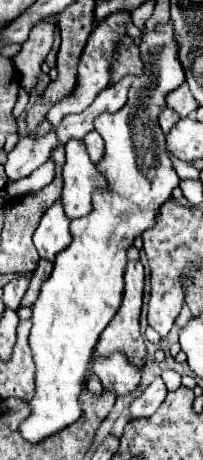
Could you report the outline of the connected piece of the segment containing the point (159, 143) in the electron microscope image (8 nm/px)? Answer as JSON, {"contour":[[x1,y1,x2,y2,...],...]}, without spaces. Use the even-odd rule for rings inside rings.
{"contour":[[172,19,164,25,156,25,152,31,144,31,140,39,140,59,144,61,144,73,136,77,132,89,128,91,128,101,124,109,116,113,102,113,96,117,94,129,104,139,104,157,96,163,100,175,106,177,106,189,96,189,92,193,92,213,86,217,78,217,72,221,72,245,56,255,54,271,42,285,42,291,32,305,32,331,30,331,30,347,36,363,36,395,30,401,32,415,20,425,20,433,26,441,38,443,56,431,68,427,70,423,80,419,80,401,78,395,84,389,84,371,92,357,94,345,98,343,100,333,112,321,112,317,120,309,122,293,124,293,124,265,128,263,126,251,146,229,150,229,156,221,156,213,160,205,170,199,172,189,178,187,180,177,170,161,170,155,164,145,164,133,158,125,158,115,166,107,166,95,172,89,178,89,184,83,184,69,178,57,178,45,172,37,174,25]]}

